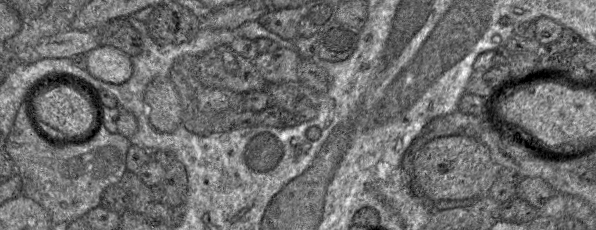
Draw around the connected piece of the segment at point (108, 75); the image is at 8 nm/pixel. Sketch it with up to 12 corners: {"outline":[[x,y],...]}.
{"outline":[[111,46],[86,54],[94,78],[122,84],[132,75],[130,56]]}

